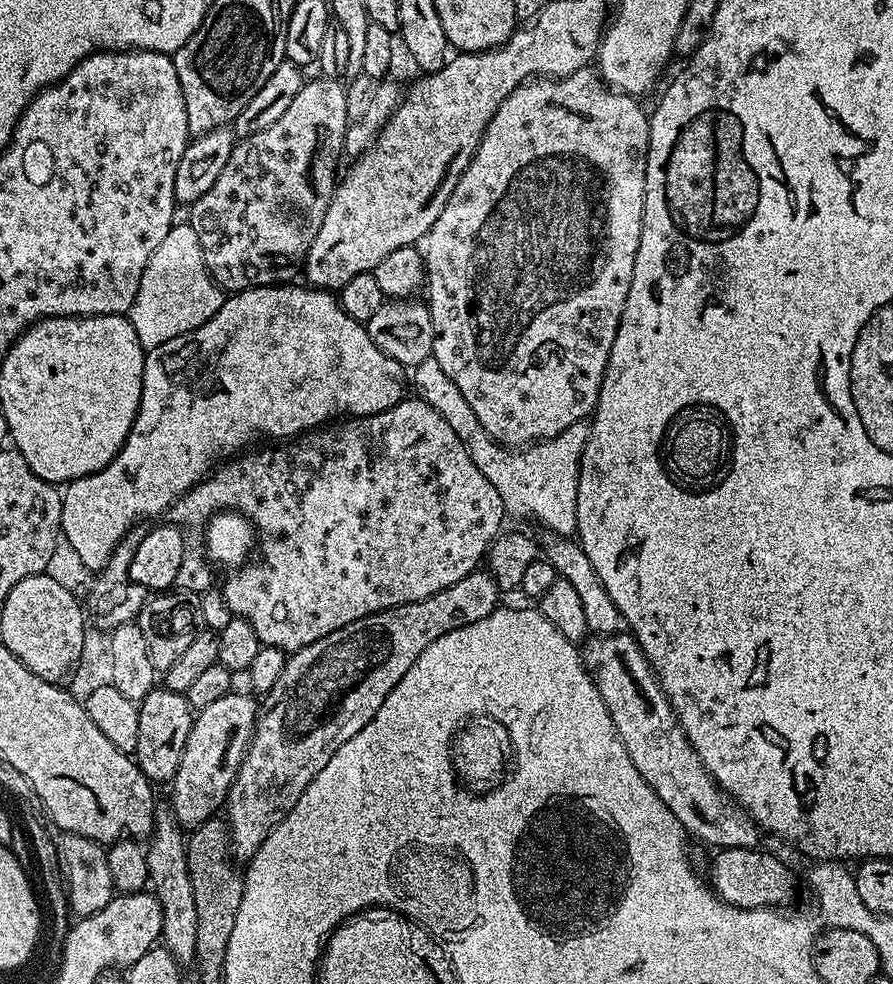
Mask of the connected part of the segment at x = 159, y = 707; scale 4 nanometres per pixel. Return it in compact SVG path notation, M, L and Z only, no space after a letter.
M157 686L139 705L138 746L134 753L136 765L142 770L147 780L153 782L171 781L182 760L182 750L186 746L186 738L192 729L194 710L188 704L185 693L175 692L165 686Z

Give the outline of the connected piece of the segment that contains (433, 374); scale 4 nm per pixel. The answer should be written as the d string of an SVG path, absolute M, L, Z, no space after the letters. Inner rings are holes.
M431 358L415 365L410 372L410 380L416 383L415 395L425 400L458 434L460 441L466 446L474 466L482 470L482 474L498 490L498 498L502 498L505 513L521 512L524 516L533 516L541 525L541 529L557 532L560 536L572 536L576 531L576 511L578 510L578 474L582 450L588 441L589 425L581 422L574 426L566 426L562 434L550 437L549 440L538 440L535 444L521 447L519 451L505 446L486 434L482 422L470 410L470 402L462 398L458 386L442 374L442 366Z

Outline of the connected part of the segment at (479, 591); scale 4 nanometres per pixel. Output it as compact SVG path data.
M477 570L454 582L454 586L438 590L438 594L430 598L358 618L358 622L350 622L350 626L342 626L326 634L326 638L318 638L318 642L310 642L310 646L302 646L291 653L285 659L282 674L278 674L278 682L263 693L252 740L228 791L226 823L233 857L251 858L259 850L262 842L266 842L268 835L296 805L298 798L302 798L306 786L310 786L326 762L334 758L334 750L338 750L342 742L354 738L354 734L358 734L358 730L362 730L362 726L366 726L366 722L378 714L378 706L386 702L386 694L398 686L398 678L402 678L402 674L414 666L414 658L418 658L418 654L422 654L422 650L426 650L434 638L442 638L442 634L455 628L470 626L470 622L479 622L500 603L501 588L495 578L488 570Z

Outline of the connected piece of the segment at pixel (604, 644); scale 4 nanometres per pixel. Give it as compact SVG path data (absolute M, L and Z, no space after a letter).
M627 631L616 636L589 635L582 644L584 668L598 686L598 694L602 694L602 702L606 702L606 710L610 710L610 718L614 722L614 730L618 730L618 738L622 738L622 746L626 746L626 754L630 754L630 762L634 762L638 774L646 778L650 790L658 794L658 798L678 818L689 837L701 840L704 844L713 844L713 849L721 848L756 848L759 845L761 829L756 827L751 816L729 798L717 786L711 774L702 766L694 746L686 738L682 726L676 721L676 712L668 695L662 690L660 680L653 672L650 662L644 657L640 643Z

